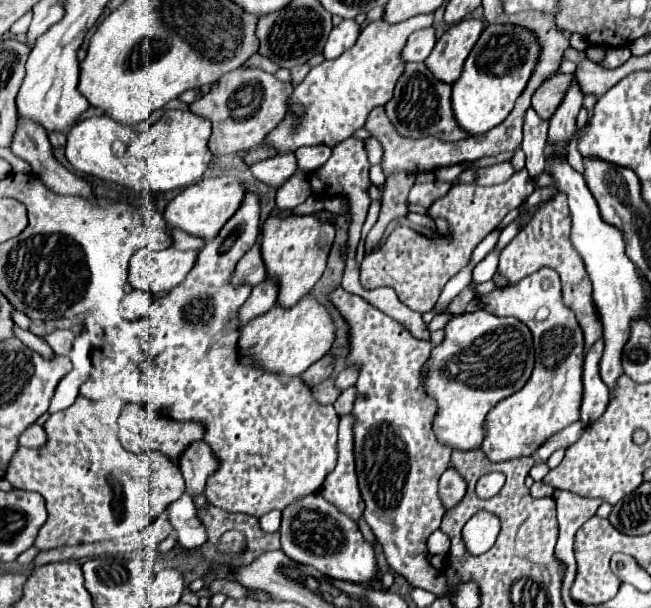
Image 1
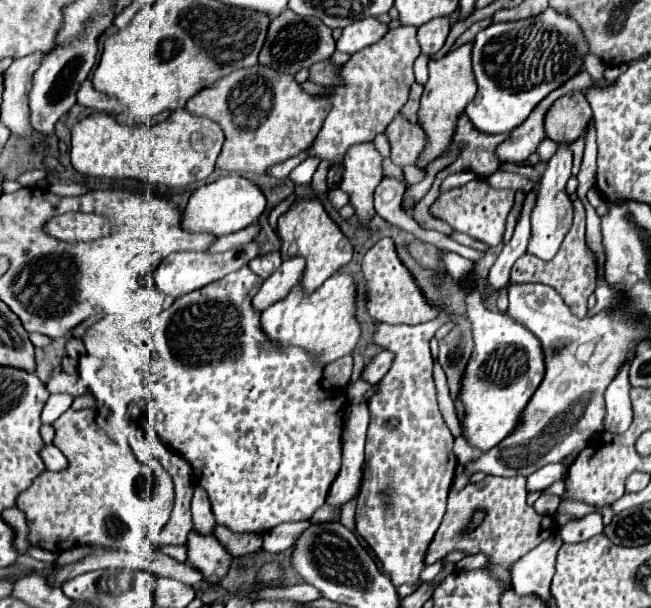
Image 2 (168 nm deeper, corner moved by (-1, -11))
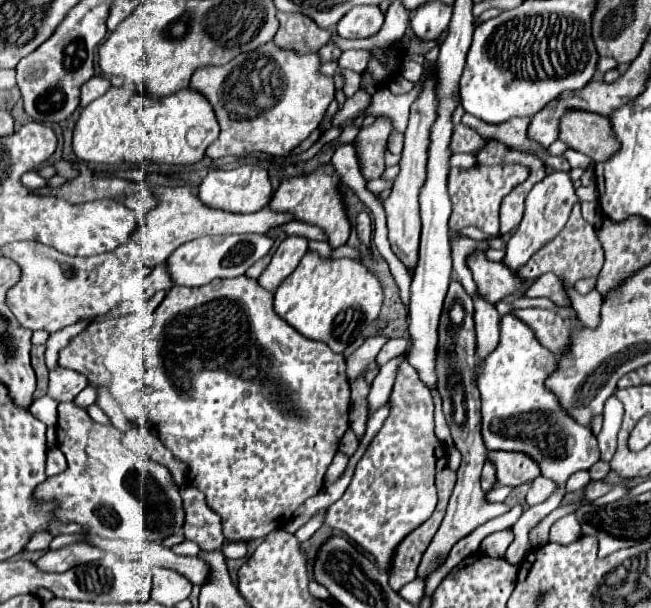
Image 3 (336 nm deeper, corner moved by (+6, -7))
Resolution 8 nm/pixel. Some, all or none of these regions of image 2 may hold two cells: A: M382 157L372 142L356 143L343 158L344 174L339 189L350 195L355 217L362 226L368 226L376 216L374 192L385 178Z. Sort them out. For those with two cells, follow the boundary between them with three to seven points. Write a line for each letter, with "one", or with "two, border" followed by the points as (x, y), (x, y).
A: one

